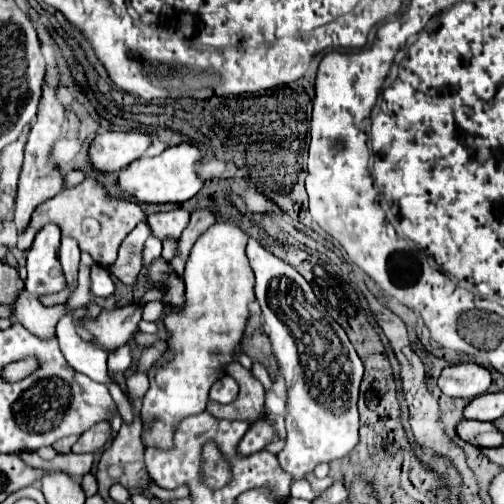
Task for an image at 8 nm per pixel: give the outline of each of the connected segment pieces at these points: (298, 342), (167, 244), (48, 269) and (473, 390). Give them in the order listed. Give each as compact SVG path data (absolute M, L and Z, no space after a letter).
M248 238L246 256L250 262L250 268L256 278L256 300L262 306L262 316L266 322L266 328L270 330L270 342L276 354L276 360L284 372L286 378L286 390L288 390L288 404L286 404L286 446L282 452L276 454L280 468L292 476L292 482L304 480L316 464L320 462L332 462L336 458L346 456L358 442L358 388L364 374L362 360L358 358L354 346L350 344L346 332L338 322L326 312L326 308L318 302L314 296L310 284L298 274L298 270L292 270L288 262L282 258L276 258L272 252L268 252L256 238Z
M164 238L164 250L162 250L162 256L166 260L172 260L178 256L178 240L176 238Z
M52 222L42 226L26 256L26 268L28 268L26 290L30 294L40 296L40 294L62 292L66 288L66 278L60 270L58 258L56 254L52 254L56 246L50 244L60 244L60 226Z
M464 362L446 368L438 378L438 386L446 396L464 400L474 400L476 396L486 394L490 384L492 384L490 370L474 362Z

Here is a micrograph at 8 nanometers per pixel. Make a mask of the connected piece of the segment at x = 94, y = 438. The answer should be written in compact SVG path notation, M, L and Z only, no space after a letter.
M100 422L100 426L92 426L92 430L84 432L78 442L72 446L72 452L96 452L100 450L110 438L110 426Z

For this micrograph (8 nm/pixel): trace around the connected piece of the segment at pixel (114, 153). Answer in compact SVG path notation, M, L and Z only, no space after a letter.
M104 132L90 146L90 164L102 172L118 172L142 158L152 146L152 136L146 132Z

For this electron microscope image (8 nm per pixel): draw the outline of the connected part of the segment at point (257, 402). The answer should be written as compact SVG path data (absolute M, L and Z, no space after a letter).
M232 362L224 366L224 374L232 376L239 386L239 401L234 404L222 405L214 400L208 400L206 410L220 420L258 420L264 416L264 388L262 384L248 374L246 368Z

